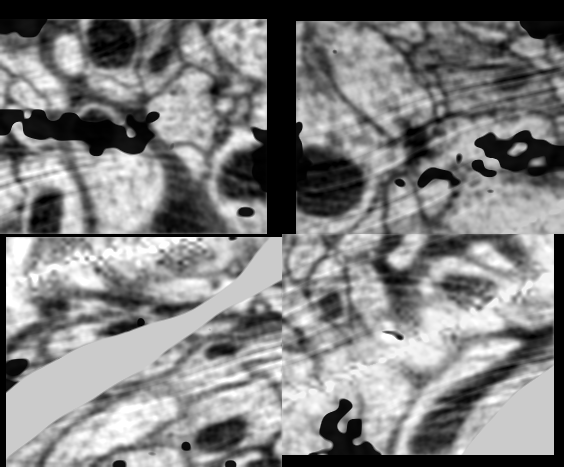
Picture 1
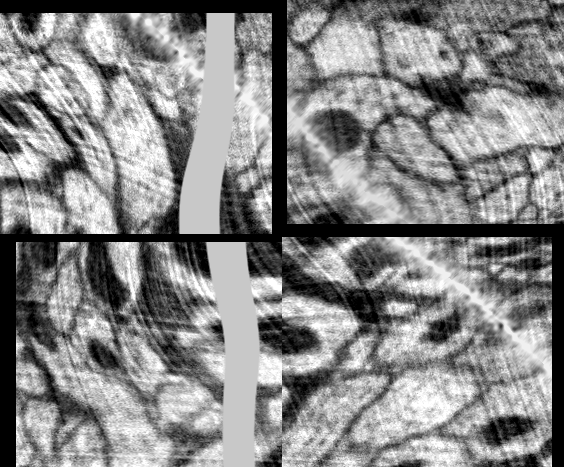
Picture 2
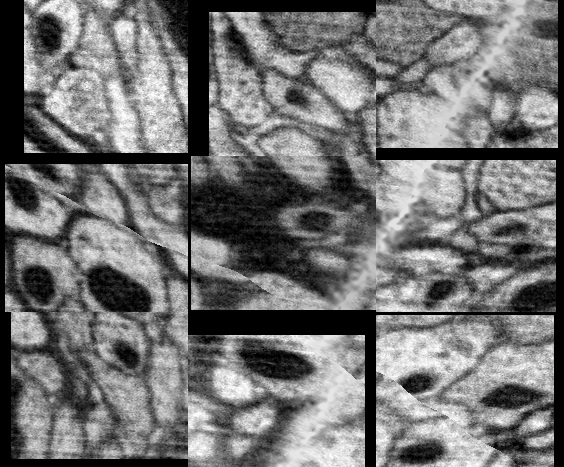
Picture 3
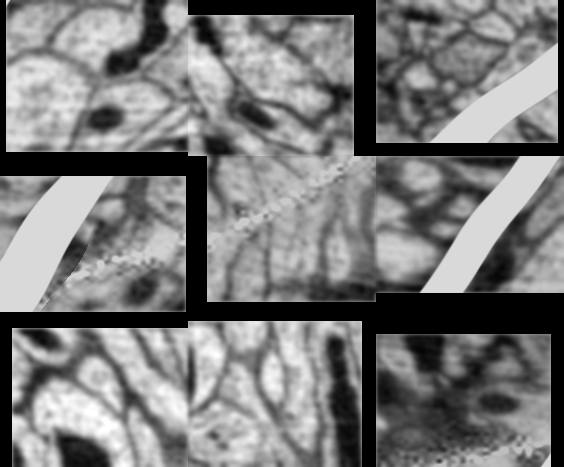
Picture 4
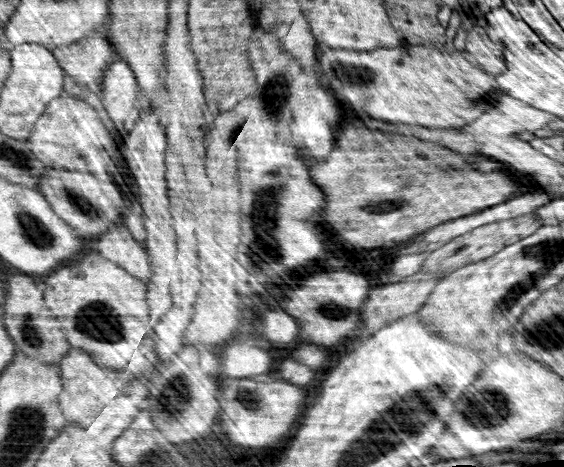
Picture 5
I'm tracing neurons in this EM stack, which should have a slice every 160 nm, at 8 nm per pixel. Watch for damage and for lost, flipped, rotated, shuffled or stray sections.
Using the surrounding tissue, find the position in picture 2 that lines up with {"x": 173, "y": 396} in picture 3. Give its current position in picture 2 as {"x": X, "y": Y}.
{"x": 168, "y": 409}

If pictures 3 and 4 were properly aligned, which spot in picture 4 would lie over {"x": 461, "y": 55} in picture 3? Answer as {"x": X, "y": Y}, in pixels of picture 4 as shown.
{"x": 437, "y": 58}

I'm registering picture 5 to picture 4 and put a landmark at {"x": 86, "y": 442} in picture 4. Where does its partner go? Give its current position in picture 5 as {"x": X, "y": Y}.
{"x": 98, "y": 284}

